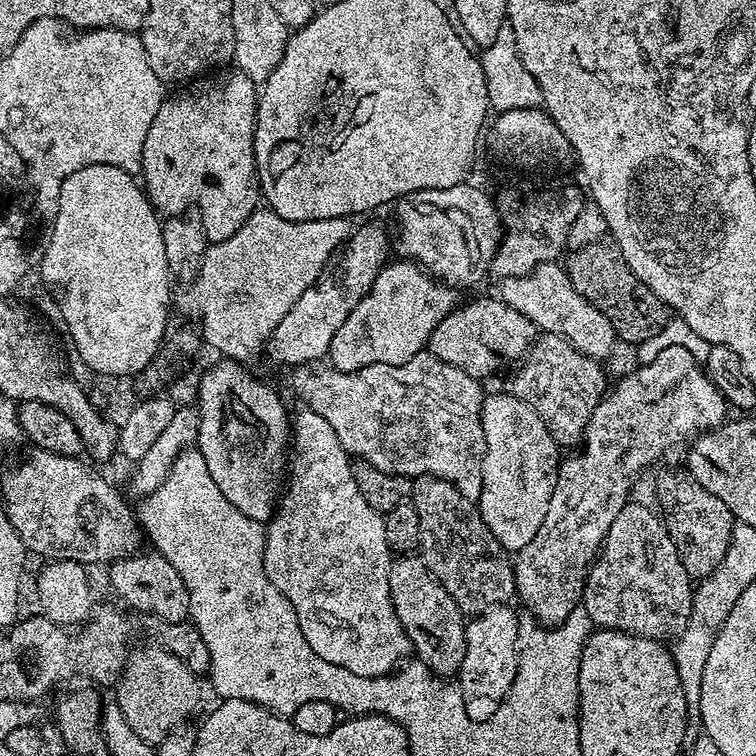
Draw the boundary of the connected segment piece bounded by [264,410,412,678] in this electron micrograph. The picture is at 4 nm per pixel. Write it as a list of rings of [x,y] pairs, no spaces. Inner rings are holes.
[[[311,410],[303,411],[297,416],[295,413],[290,424],[290,467],[286,472],[286,487],[283,489],[275,512],[272,513],[272,519],[266,524],[264,569],[272,585],[285,596],[290,602],[290,606],[294,606],[298,626],[302,626],[302,638],[306,638],[306,642],[310,642],[310,650],[314,650],[314,654],[318,654],[318,658],[326,658],[326,662],[330,662],[334,666],[342,666],[346,670],[350,670],[350,674],[358,674],[362,678],[390,676],[409,659],[412,643],[402,622],[398,622],[398,614],[394,610],[394,602],[390,594],[388,575],[392,569],[394,553],[386,542],[384,517],[381,513],[376,512],[374,506],[370,506],[370,502],[366,502],[366,498],[362,498],[361,492],[358,491],[358,482],[354,482],[352,473],[352,460],[348,451],[342,446],[342,442],[338,442],[338,434],[334,434],[330,422],[326,422],[326,418],[322,418],[322,414],[314,414]]]

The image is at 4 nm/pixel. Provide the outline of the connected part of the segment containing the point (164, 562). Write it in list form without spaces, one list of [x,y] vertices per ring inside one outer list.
[[[141,550],[134,556],[115,561],[108,572],[112,588],[132,608],[157,616],[164,624],[182,624],[189,619],[190,594],[182,574],[170,566],[170,562],[155,550]]]

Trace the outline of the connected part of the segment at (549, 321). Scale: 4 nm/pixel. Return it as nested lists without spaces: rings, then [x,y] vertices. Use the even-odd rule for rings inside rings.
[[[539,263],[521,276],[503,277],[499,284],[498,296],[505,304],[518,310],[518,314],[530,318],[530,322],[541,333],[561,336],[590,359],[604,362],[611,354],[612,347],[618,344],[618,337],[606,314],[602,314],[593,304],[586,302],[586,298],[582,298],[578,290],[574,290],[567,271],[559,263]]]

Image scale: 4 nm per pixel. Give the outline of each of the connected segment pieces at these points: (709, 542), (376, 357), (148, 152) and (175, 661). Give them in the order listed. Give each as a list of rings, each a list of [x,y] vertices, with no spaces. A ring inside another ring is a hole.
[[[687,470],[658,473],[656,500],[660,503],[659,515],[682,558],[682,566],[686,566],[693,578],[709,576],[722,558],[726,558],[726,550],[732,541],[734,517],[726,502],[722,502],[722,498],[714,498],[714,494],[710,494],[710,490],[706,490],[706,486],[696,481]]]
[[[400,258],[384,265],[372,289],[354,306],[350,318],[338,326],[334,342],[328,348],[331,367],[338,372],[358,370],[371,364],[398,366],[425,351],[430,334],[457,307],[455,287],[438,280],[419,264]]]
[[[232,70],[205,92],[200,82],[189,88],[189,92],[169,95],[154,114],[142,146],[139,175],[157,213],[176,218],[193,204],[200,211],[198,219],[207,240],[225,240],[251,218],[262,200],[254,158],[258,84]]]
[[[163,646],[133,651],[119,673],[120,685],[114,701],[121,707],[126,721],[136,734],[150,745],[161,744],[200,704],[197,673],[191,672],[173,652]]]

